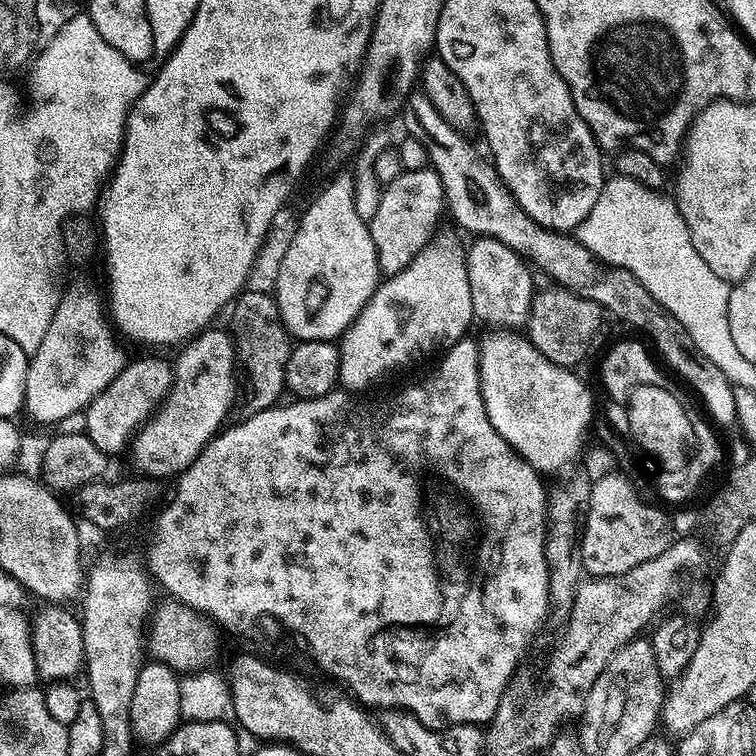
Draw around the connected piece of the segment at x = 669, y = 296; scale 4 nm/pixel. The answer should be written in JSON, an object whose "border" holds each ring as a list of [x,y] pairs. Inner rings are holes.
{"border":[[[616,174],[605,179],[602,194],[598,194],[596,208],[590,210],[590,214],[580,223],[578,229],[578,239],[584,245],[584,249],[591,252],[599,263],[613,268],[624,268],[650,294],[663,306],[686,330],[686,334],[694,334],[694,346],[710,358],[710,362],[715,362],[722,352],[734,356],[741,354],[738,346],[734,346],[734,338],[730,334],[730,318],[728,317],[728,307],[730,306],[730,294],[732,289],[729,281],[718,278],[706,262],[702,262],[702,257],[698,255],[698,250],[694,250],[694,242],[690,242],[690,230],[678,210],[675,199],[671,195],[663,196],[663,191],[647,188],[630,178]]]}

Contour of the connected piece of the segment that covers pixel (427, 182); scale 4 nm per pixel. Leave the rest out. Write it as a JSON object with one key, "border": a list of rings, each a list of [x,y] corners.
{"border":[[[431,167],[419,168],[413,172],[403,171],[398,178],[394,178],[394,182],[383,185],[380,201],[378,202],[378,210],[374,213],[374,218],[368,221],[370,238],[374,238],[374,250],[378,254],[381,273],[385,277],[390,277],[402,270],[406,270],[410,266],[410,262],[414,262],[414,258],[428,244],[433,243],[435,236],[432,235],[435,234],[436,227],[440,224],[440,219],[445,219],[445,216],[446,205],[442,182]]]}

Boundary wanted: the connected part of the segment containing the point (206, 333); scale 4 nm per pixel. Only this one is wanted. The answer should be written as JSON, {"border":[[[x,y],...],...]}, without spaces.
{"border":[[[209,326],[179,349],[172,389],[152,419],[137,433],[132,456],[149,477],[179,477],[225,427],[224,419],[238,400],[238,361],[231,331]]]}

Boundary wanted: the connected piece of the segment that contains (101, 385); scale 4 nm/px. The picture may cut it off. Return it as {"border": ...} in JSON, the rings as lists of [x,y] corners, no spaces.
{"border":[[[68,292],[57,299],[50,326],[46,326],[46,335],[42,337],[42,346],[31,353],[26,370],[22,408],[25,413],[28,411],[30,419],[37,420],[40,424],[56,424],[59,420],[68,420],[75,412],[83,413],[89,402],[98,398],[98,394],[102,394],[102,390],[106,390],[106,386],[110,386],[110,382],[118,378],[118,374],[124,369],[126,355],[116,346],[116,340],[108,328],[110,329],[110,324],[106,319],[101,297],[99,300],[94,293]]]}

